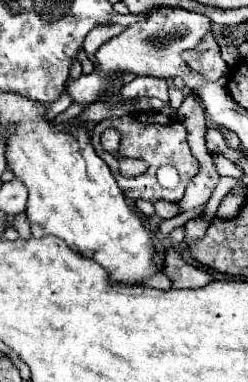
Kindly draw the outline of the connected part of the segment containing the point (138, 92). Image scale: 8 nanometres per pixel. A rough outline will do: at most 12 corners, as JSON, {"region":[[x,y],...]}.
{"region":[[140,76],[120,90],[124,100],[160,98],[168,104],[166,80]]}

